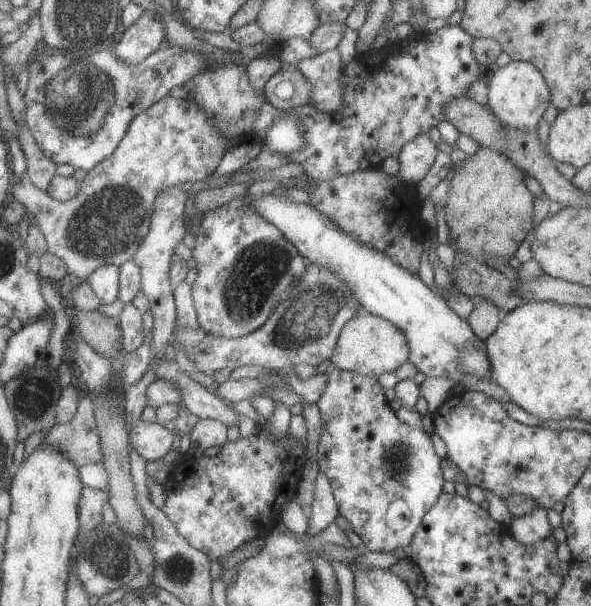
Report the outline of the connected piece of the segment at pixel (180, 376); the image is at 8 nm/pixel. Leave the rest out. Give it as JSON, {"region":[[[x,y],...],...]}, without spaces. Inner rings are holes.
{"region":[[[159,359],[158,374],[162,379],[175,382],[182,389],[182,404],[188,407],[201,419],[216,419],[230,424],[238,424],[240,417],[234,408],[226,405],[226,401],[206,390],[206,386],[198,384],[190,373],[184,372],[176,362],[170,364],[167,359]]]}

